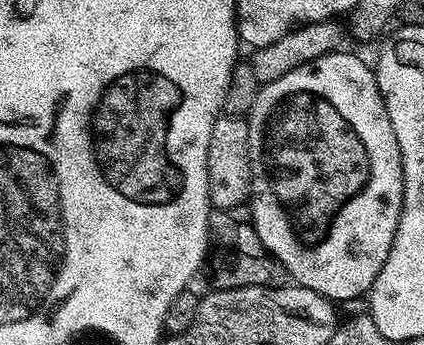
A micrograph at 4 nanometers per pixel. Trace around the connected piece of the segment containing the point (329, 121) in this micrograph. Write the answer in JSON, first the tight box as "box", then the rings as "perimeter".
{"box":[248,52,402,304],"perimeter":[[[335,52],[325,54],[308,64],[300,64],[300,68],[292,68],[292,72],[280,76],[280,80],[265,83],[256,96],[256,104],[252,104],[248,115],[248,144],[250,145],[250,197],[248,209],[252,215],[254,230],[260,236],[262,247],[271,259],[275,258],[280,265],[286,266],[293,281],[297,285],[308,288],[320,296],[330,299],[335,304],[344,300],[361,298],[369,295],[372,284],[384,268],[384,260],[388,260],[388,252],[392,248],[392,240],[396,236],[396,228],[402,211],[402,157],[400,144],[396,144],[396,132],[392,132],[392,120],[386,115],[386,105],[378,87],[373,69],[365,66],[354,54]]]}

